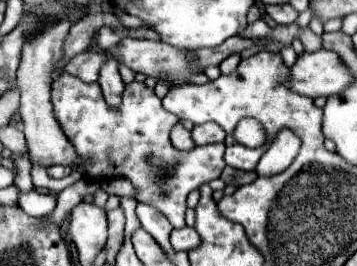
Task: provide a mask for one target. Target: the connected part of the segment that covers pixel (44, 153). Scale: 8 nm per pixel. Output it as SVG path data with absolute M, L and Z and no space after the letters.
M62 18L60 22L56 22L56 26L48 26L48 30L40 34L40 38L32 38L32 42L24 46L24 52L20 58L20 70L18 70L20 116L22 116L32 164L40 164L40 166L54 166L54 164L76 166L80 164L80 158L74 146L68 142L60 124L54 118L52 102L50 102L50 74L62 60L62 44L64 44L64 38L68 36L68 28L70 28L68 18Z

